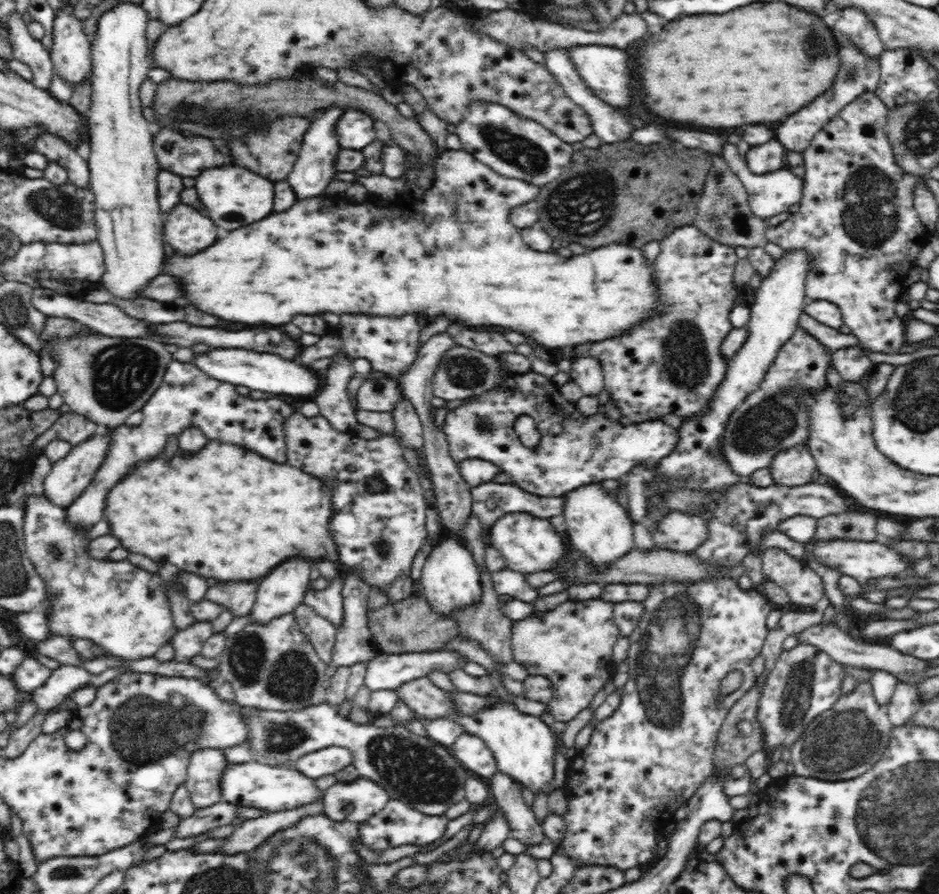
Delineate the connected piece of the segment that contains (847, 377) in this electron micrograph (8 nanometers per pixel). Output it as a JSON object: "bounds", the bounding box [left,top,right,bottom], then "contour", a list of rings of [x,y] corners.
{"bounds":[832,347,873,382],"contour":[[[859,347],[836,350],[832,354],[833,367],[845,382],[859,382],[864,373],[873,367],[872,361]]]}

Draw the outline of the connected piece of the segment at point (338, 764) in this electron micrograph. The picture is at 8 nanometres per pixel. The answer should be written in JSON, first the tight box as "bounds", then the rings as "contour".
{"bounds":[294,746,352,779],"contour":[[[328,746],[328,748],[322,748],[322,750],[302,756],[294,764],[294,768],[302,772],[304,776],[316,779],[326,776],[326,774],[336,774],[352,761],[352,753],[347,748]]]}

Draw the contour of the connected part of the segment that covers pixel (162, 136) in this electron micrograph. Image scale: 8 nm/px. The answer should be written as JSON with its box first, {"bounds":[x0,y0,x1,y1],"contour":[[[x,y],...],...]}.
{"bounds":[153,128,231,178],"contour":[[[170,128],[156,132],[153,146],[161,168],[181,177],[196,178],[206,168],[220,168],[231,162],[213,140],[202,135],[186,136]]]}

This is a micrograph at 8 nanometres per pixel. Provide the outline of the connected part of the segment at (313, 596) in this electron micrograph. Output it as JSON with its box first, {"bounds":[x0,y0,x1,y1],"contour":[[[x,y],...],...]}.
{"bounds":[304,582,344,629],"contour":[[[332,582],[325,590],[312,590],[311,584],[306,592],[304,602],[322,618],[328,619],[336,629],[340,629],[344,621],[342,597],[343,584]]]}

